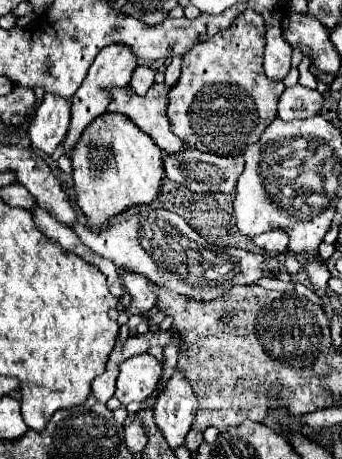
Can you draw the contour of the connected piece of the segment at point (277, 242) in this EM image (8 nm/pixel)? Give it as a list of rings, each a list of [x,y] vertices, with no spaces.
[[[275,229],[275,231],[269,231],[265,235],[259,235],[259,237],[253,237],[253,243],[255,247],[263,249],[265,253],[271,253],[271,255],[277,255],[277,253],[285,253],[287,251],[287,233],[283,233],[281,229]]]

